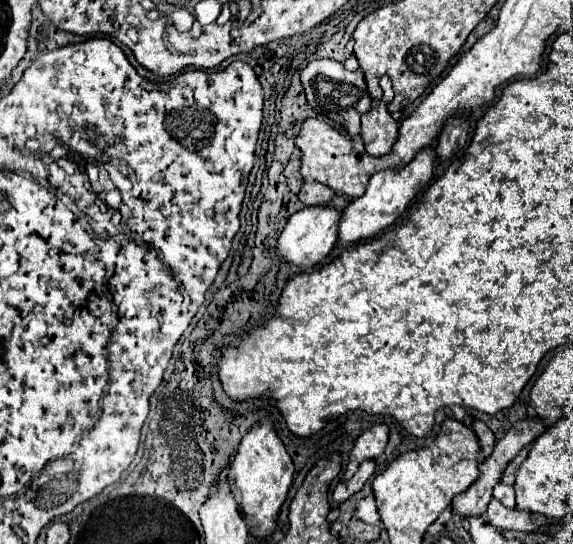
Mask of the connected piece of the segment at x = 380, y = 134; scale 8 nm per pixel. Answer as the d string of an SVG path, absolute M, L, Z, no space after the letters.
M388 75L380 79L380 87L384 89L384 97L370 111L362 115L362 131L360 131L366 151L374 157L390 153L398 135L398 123L386 109L388 103L394 99L394 89Z

